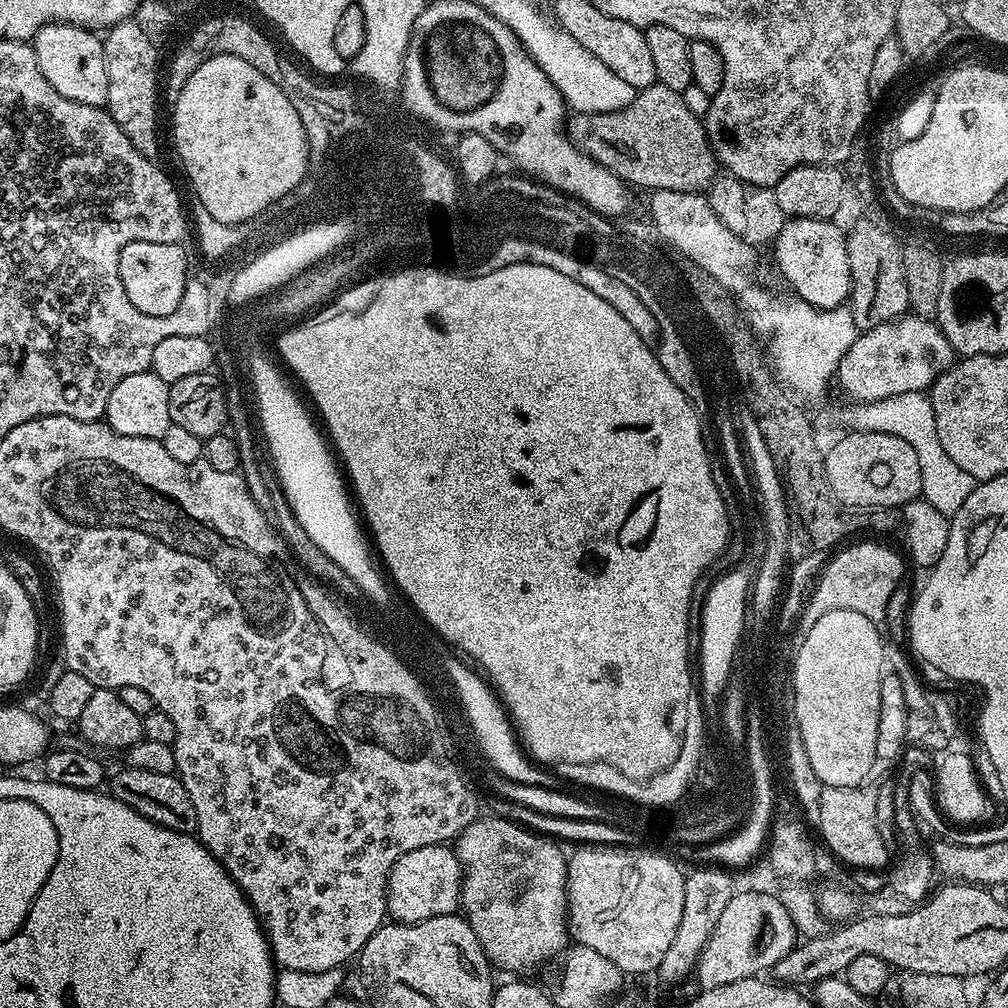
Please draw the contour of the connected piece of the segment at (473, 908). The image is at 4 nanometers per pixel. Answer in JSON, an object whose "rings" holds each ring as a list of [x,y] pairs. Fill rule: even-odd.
{"rings":[[[491,814],[486,818],[478,818],[470,826],[466,826],[460,831],[460,835],[454,841],[454,851],[456,857],[460,859],[462,869],[462,883],[460,885],[460,908],[468,921],[468,925],[474,930],[480,945],[484,947],[484,955],[488,957],[489,965],[497,969],[505,968],[508,974],[528,974],[531,968],[539,966],[543,960],[548,960],[551,956],[559,957],[561,953],[569,947],[570,937],[568,934],[568,861],[565,853],[560,853],[561,845],[553,842],[543,834],[537,834],[522,824],[513,824],[511,820],[501,820]]]}

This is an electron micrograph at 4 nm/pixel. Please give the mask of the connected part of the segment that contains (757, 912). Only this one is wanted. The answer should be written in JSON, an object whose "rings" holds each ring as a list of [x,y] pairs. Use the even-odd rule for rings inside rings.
{"rings":[[[739,893],[737,897],[730,899],[726,910],[718,919],[718,924],[714,926],[713,933],[710,934],[709,940],[696,960],[694,977],[696,976],[697,982],[700,983],[699,987],[706,989],[714,986],[726,986],[726,982],[738,982],[742,978],[760,976],[763,968],[764,971],[770,970],[774,966],[774,962],[786,958],[786,954],[790,954],[797,943],[796,926],[777,896],[764,893]]]}

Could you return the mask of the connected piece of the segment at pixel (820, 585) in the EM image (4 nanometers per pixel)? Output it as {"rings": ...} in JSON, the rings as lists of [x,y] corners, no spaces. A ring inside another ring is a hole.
{"rings":[[[852,544],[849,548],[844,548],[836,557],[829,559],[824,565],[823,572],[820,573],[819,580],[816,581],[810,592],[810,604],[816,607],[817,613],[829,612],[830,610],[855,610],[857,614],[863,614],[865,618],[870,618],[877,626],[884,626],[890,619],[888,603],[895,588],[905,579],[904,564],[906,560],[892,548],[887,548],[884,544]]]}

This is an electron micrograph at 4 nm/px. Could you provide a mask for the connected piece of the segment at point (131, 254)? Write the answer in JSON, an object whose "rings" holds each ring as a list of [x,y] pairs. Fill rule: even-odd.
{"rings":[[[130,242],[122,246],[121,258],[118,262],[118,273],[121,274],[122,290],[126,290],[126,298],[142,312],[142,314],[165,316],[174,314],[182,301],[182,294],[190,279],[188,260],[179,243],[166,242]]]}

